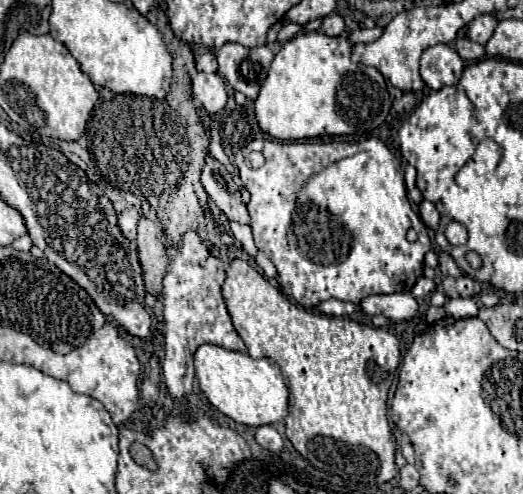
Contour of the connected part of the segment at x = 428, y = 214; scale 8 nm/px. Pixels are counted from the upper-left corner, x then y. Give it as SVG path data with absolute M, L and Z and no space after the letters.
M423 200L423 204L419 206L419 214L421 214L421 220L423 220L431 230L437 230L437 226L439 226L439 212L437 212L437 208L435 208L431 202Z

